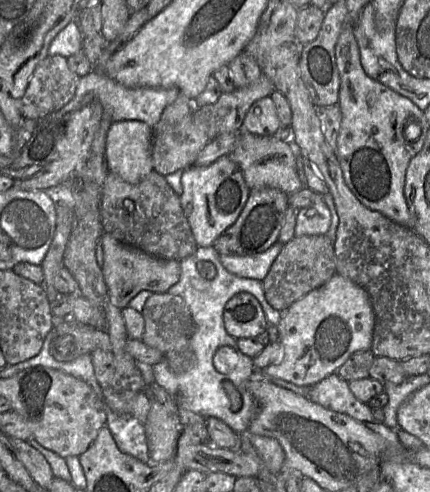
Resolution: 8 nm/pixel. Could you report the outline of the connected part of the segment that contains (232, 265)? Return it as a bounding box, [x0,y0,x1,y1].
[220,241,283,281]

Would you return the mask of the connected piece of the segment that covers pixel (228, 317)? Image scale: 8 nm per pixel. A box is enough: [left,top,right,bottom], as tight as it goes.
[223,292,267,339]

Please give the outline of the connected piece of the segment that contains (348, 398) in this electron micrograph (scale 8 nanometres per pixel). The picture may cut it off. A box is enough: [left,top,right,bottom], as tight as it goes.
[307,373,375,422]

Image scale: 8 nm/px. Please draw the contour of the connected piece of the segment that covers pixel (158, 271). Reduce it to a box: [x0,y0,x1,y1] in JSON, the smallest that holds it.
[101,232,180,309]

